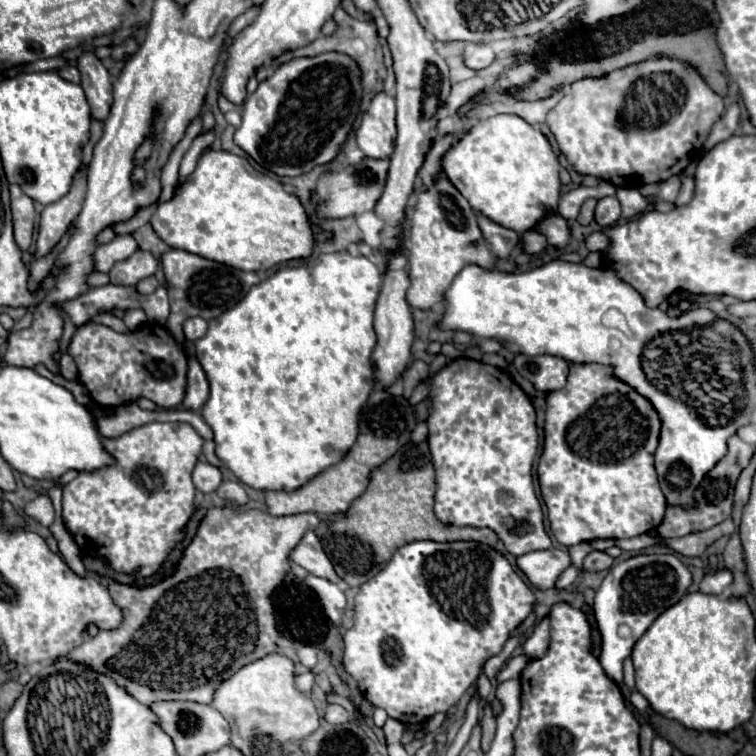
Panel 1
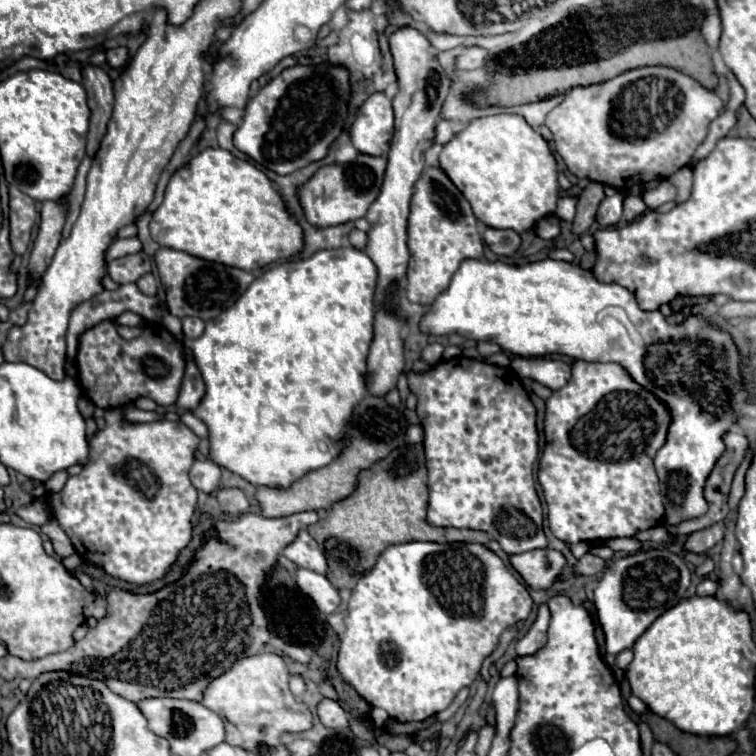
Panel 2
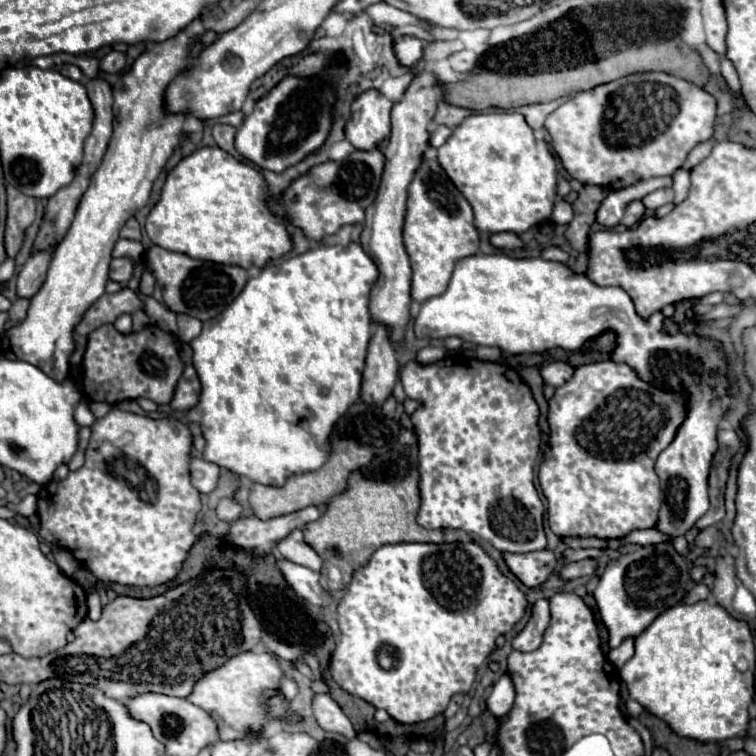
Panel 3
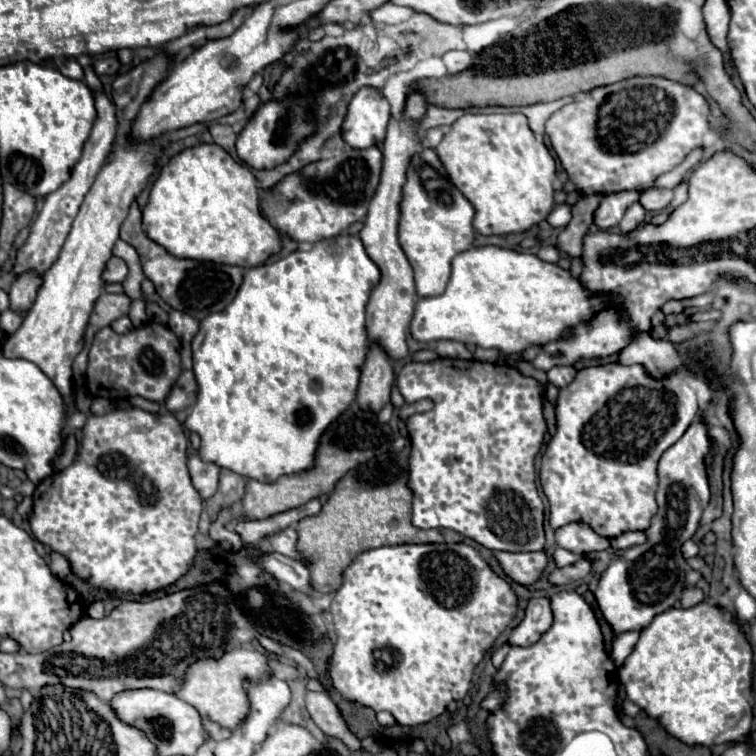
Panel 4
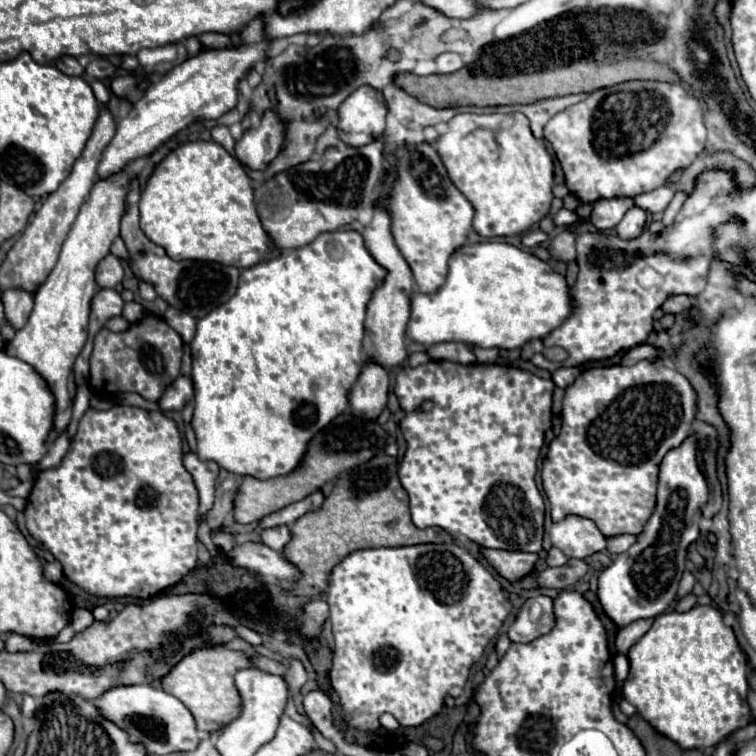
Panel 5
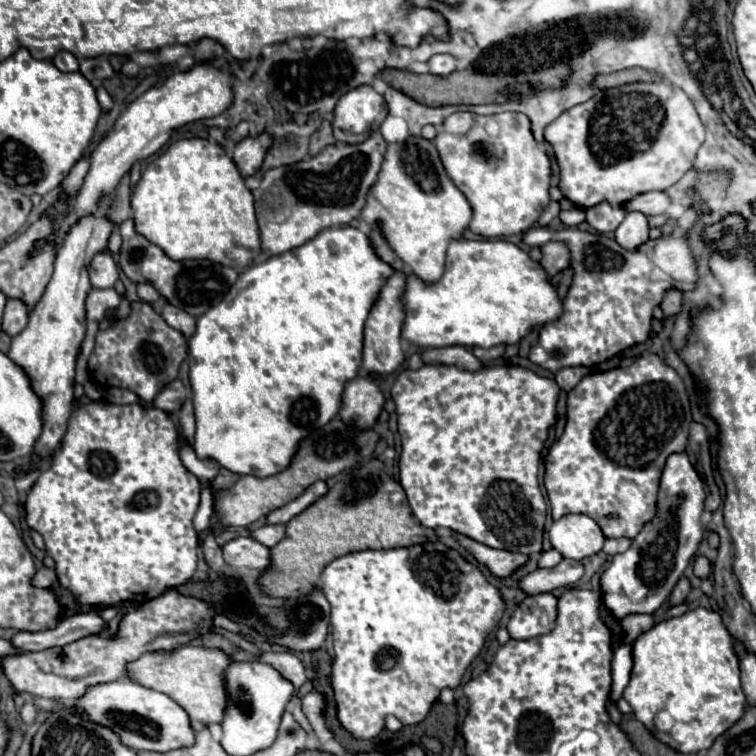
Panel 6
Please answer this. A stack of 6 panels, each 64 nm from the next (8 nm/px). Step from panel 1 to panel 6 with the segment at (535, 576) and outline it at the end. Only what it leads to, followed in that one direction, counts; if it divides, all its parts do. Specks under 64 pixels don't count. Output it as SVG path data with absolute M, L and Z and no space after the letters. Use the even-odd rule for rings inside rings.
M456 536L460 540L460 544L464 548L468 548L472 552L472 556L482 562L484 566L490 568L490 572L498 578L508 578L512 572L516 572L520 566L524 566L528 562L526 554L518 554L518 552L508 552L508 550L496 550L496 548L488 548L480 542L474 542L470 538L464 536Z

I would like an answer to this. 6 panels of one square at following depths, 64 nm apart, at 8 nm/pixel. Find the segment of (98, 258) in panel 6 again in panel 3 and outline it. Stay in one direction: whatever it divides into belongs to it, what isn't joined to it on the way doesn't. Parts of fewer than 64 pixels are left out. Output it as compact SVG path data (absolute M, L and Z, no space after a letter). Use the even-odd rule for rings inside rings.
M112 258L110 262L110 280L126 284L134 276L136 262L132 258Z

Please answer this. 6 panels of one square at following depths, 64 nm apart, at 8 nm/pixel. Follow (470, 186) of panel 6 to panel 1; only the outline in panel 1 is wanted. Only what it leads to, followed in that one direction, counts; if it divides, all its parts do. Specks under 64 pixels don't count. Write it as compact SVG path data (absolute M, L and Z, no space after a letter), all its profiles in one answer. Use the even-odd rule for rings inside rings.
M498 114L474 124L472 130L444 154L442 168L474 210L518 234L534 228L558 206L562 186L558 158L548 138L518 116Z

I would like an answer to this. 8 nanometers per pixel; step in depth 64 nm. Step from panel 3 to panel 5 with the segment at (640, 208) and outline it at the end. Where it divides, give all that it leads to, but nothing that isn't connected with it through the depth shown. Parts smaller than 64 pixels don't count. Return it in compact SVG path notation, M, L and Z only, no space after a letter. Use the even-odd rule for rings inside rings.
M634 206L634 208L630 208L630 210L624 214L622 222L616 226L616 232L618 232L620 238L628 240L628 238L640 236L642 230L644 230L644 226L646 226L646 212L644 212L642 208Z

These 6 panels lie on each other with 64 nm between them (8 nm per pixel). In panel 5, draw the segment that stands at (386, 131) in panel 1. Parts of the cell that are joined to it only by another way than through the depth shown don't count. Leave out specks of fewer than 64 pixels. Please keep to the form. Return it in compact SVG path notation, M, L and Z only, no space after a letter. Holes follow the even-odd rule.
M362 86L356 88L340 106L338 136L348 146L366 146L370 140L380 140L386 126L386 98L380 90Z

